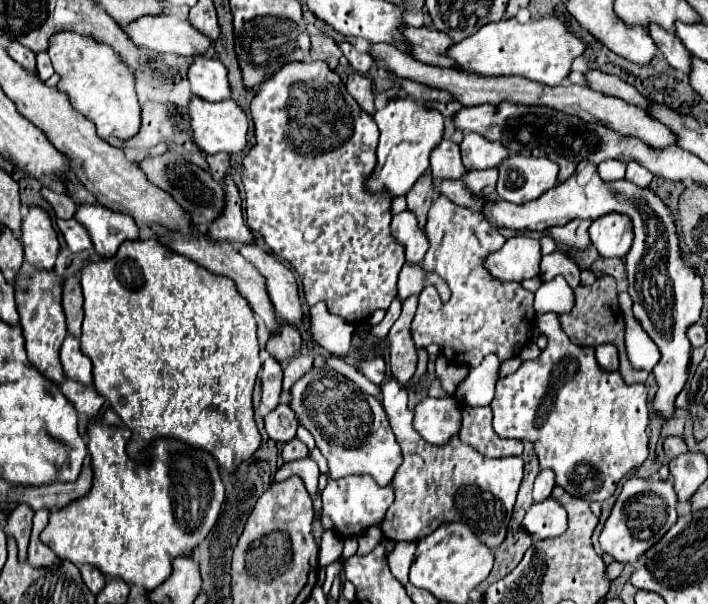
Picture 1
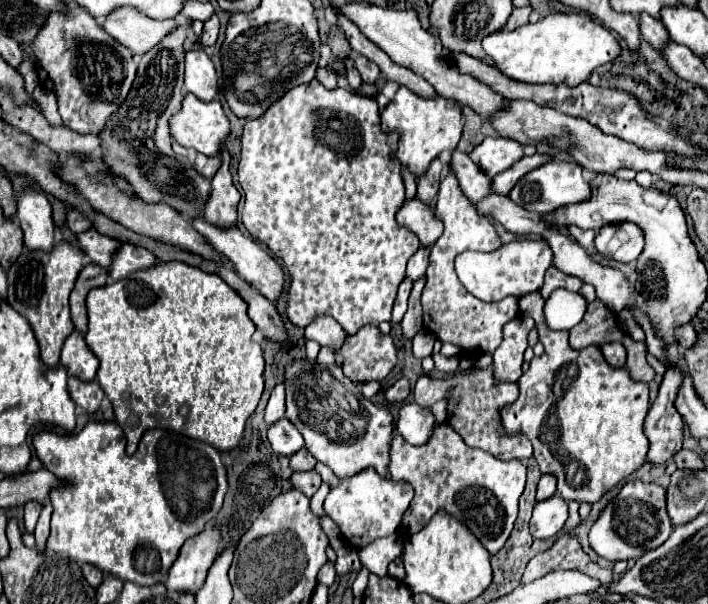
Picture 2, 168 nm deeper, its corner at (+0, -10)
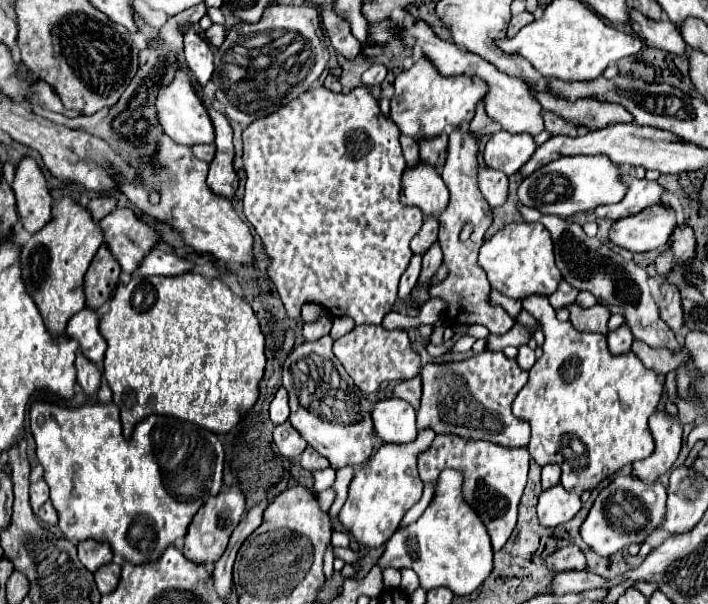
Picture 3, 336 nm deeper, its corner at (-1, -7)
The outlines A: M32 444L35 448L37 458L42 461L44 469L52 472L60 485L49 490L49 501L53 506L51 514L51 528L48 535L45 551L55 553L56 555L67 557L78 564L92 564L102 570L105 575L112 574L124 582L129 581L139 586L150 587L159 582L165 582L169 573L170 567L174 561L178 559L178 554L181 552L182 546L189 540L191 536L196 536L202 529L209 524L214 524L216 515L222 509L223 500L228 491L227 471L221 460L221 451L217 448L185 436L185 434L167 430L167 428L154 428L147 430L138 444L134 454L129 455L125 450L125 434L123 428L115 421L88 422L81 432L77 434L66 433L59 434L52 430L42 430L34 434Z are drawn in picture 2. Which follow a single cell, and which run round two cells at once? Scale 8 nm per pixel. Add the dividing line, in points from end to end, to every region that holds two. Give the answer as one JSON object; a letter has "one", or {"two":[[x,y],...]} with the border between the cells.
{"A":"one"}

